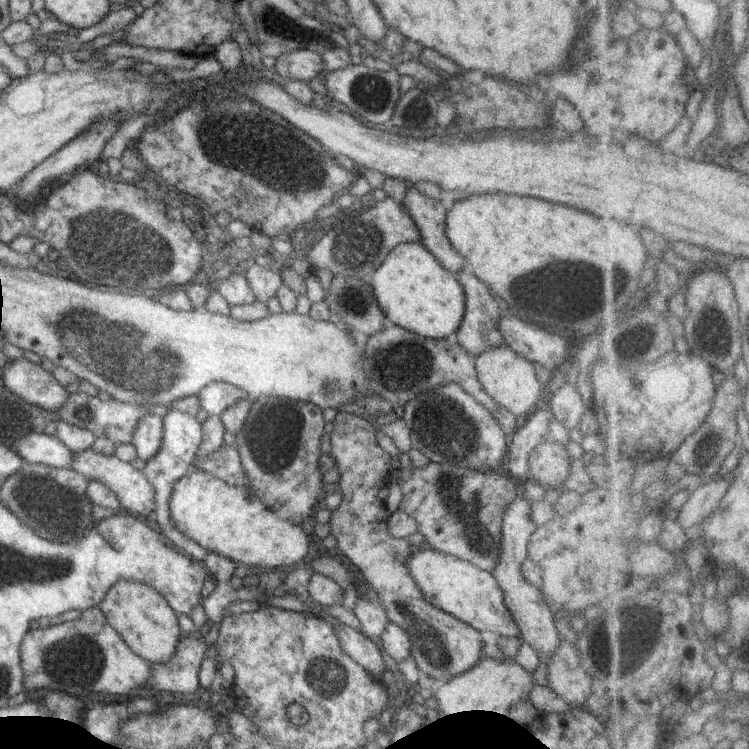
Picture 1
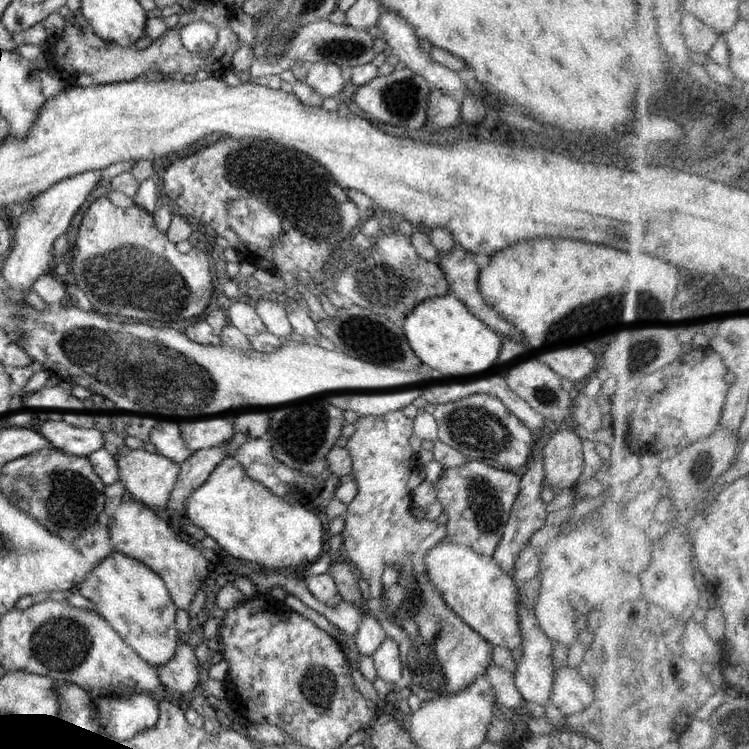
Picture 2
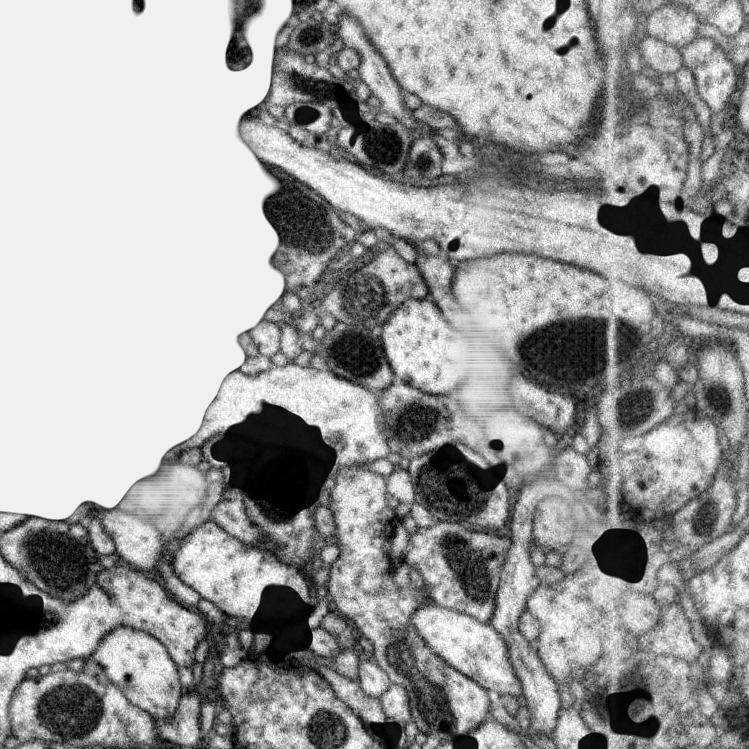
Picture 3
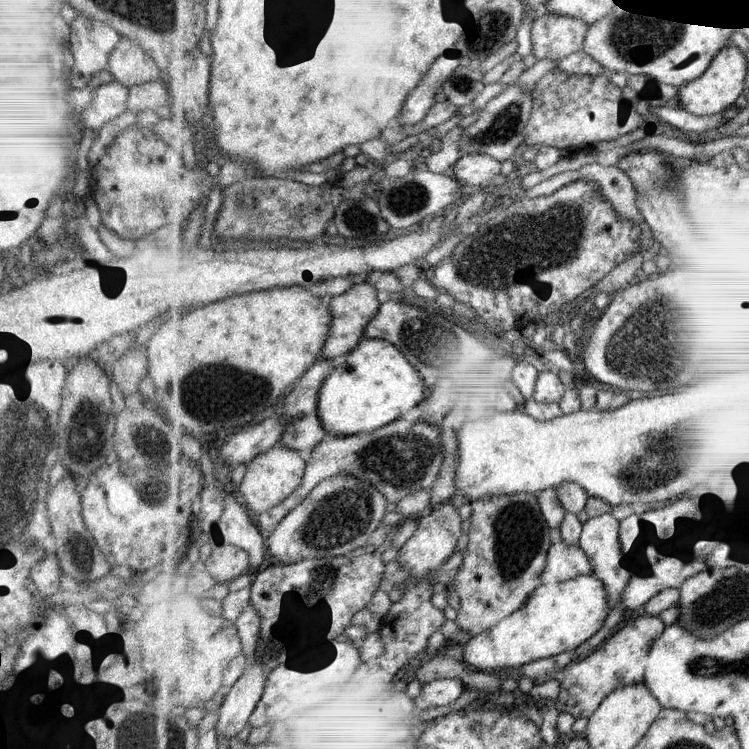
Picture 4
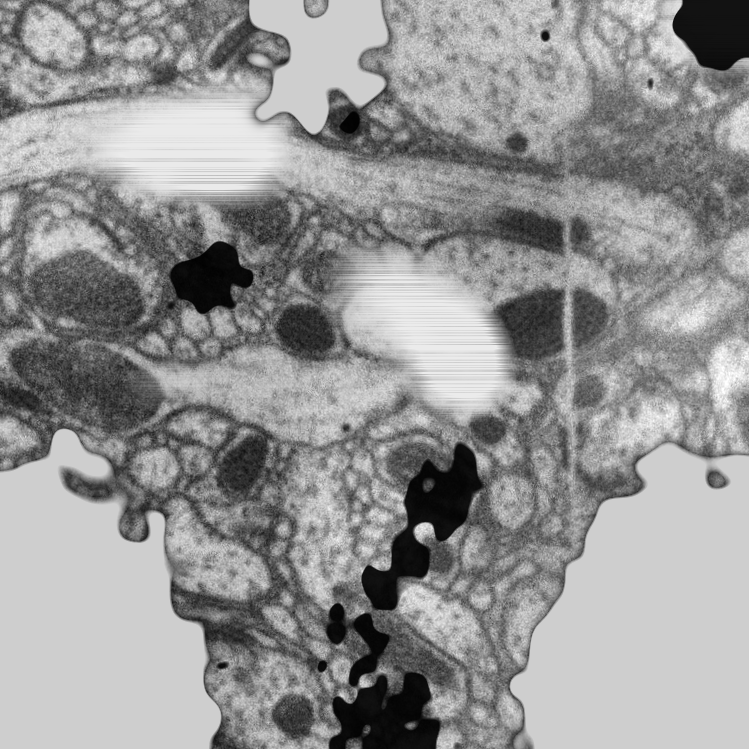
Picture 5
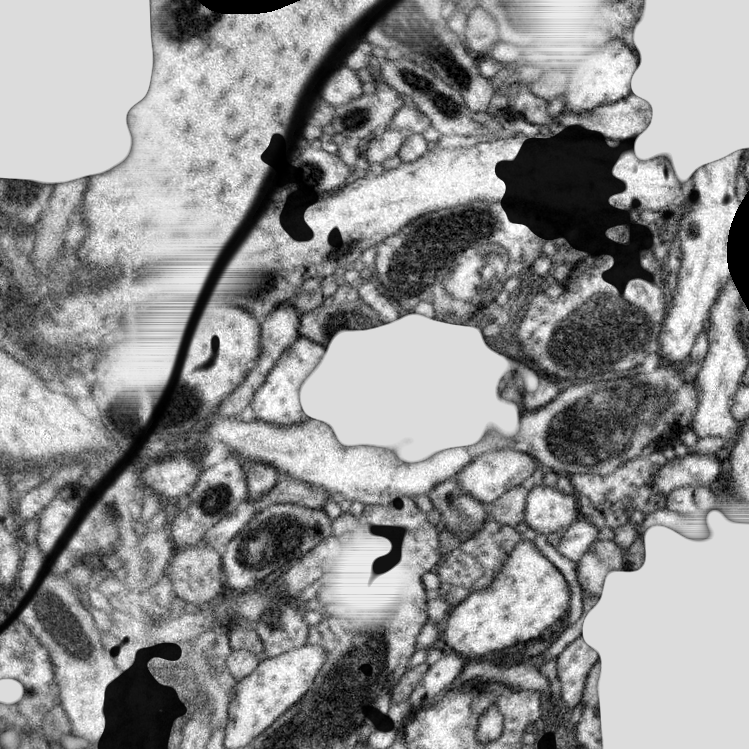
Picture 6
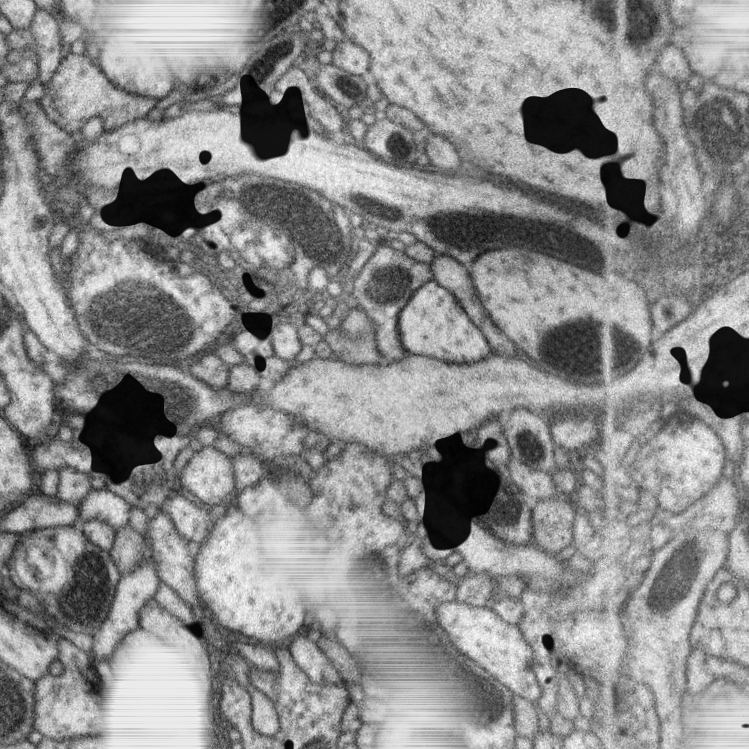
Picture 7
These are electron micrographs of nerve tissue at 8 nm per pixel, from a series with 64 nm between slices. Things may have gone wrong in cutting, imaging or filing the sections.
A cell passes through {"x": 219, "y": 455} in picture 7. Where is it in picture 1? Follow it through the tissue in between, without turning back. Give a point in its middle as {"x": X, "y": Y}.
{"x": 182, "y": 434}

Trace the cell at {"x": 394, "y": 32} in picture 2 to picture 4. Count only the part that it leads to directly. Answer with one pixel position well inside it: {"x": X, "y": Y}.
{"x": 413, "y": 109}

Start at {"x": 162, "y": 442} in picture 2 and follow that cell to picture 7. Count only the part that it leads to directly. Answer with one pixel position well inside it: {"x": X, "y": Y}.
{"x": 195, "y": 524}

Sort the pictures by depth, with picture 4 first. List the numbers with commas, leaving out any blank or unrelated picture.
4, 1, 3, 2, 5, 6, 7

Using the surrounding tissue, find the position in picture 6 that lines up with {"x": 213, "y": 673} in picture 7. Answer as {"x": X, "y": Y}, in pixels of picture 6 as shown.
{"x": 550, "y": 679}

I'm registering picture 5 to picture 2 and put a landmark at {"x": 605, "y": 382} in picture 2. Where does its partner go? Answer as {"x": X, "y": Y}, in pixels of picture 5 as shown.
{"x": 553, "y": 416}

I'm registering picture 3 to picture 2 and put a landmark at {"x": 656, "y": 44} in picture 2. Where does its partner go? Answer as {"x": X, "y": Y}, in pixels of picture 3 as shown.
{"x": 622, "y": 72}

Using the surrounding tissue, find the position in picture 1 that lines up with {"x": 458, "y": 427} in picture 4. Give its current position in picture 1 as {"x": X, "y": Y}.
{"x": 340, "y": 333}

